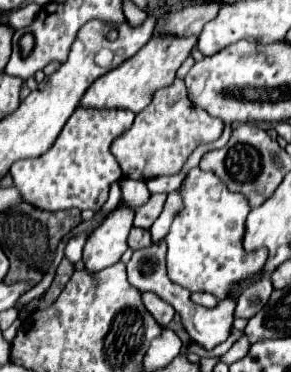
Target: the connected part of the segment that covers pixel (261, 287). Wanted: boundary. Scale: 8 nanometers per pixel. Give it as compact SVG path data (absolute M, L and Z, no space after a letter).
M263 278L251 286L247 286L239 296L237 296L237 310L235 316L237 318L245 318L249 320L253 314L257 314L261 310L261 306L269 300L269 294L273 292L273 286L269 282L269 278Z

